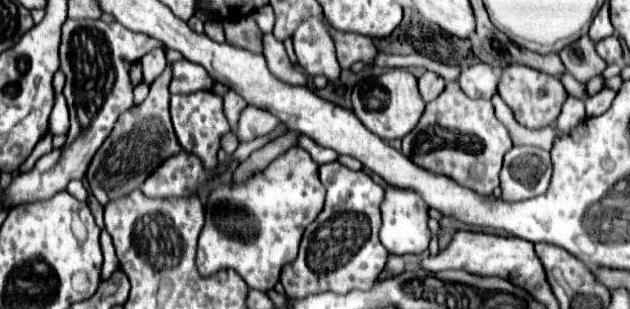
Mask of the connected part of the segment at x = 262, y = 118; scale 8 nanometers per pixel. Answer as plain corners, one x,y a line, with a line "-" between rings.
247,105
241,111
237,127
233,129
233,133
235,133
235,137
239,141
251,141
251,139
255,139
259,135
271,133
277,127
277,123
279,123
279,119
273,113
267,113
265,109

